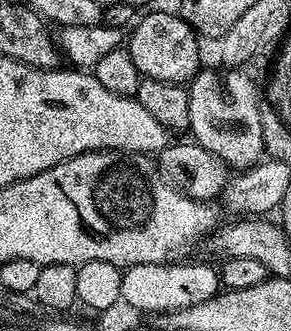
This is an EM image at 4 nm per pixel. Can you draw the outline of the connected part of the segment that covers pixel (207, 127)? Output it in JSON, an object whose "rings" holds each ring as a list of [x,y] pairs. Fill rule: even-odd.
{"rings":[[[242,69],[199,70],[189,80],[189,134],[208,153],[220,157],[231,169],[249,169],[263,158],[260,127],[260,91]]]}

